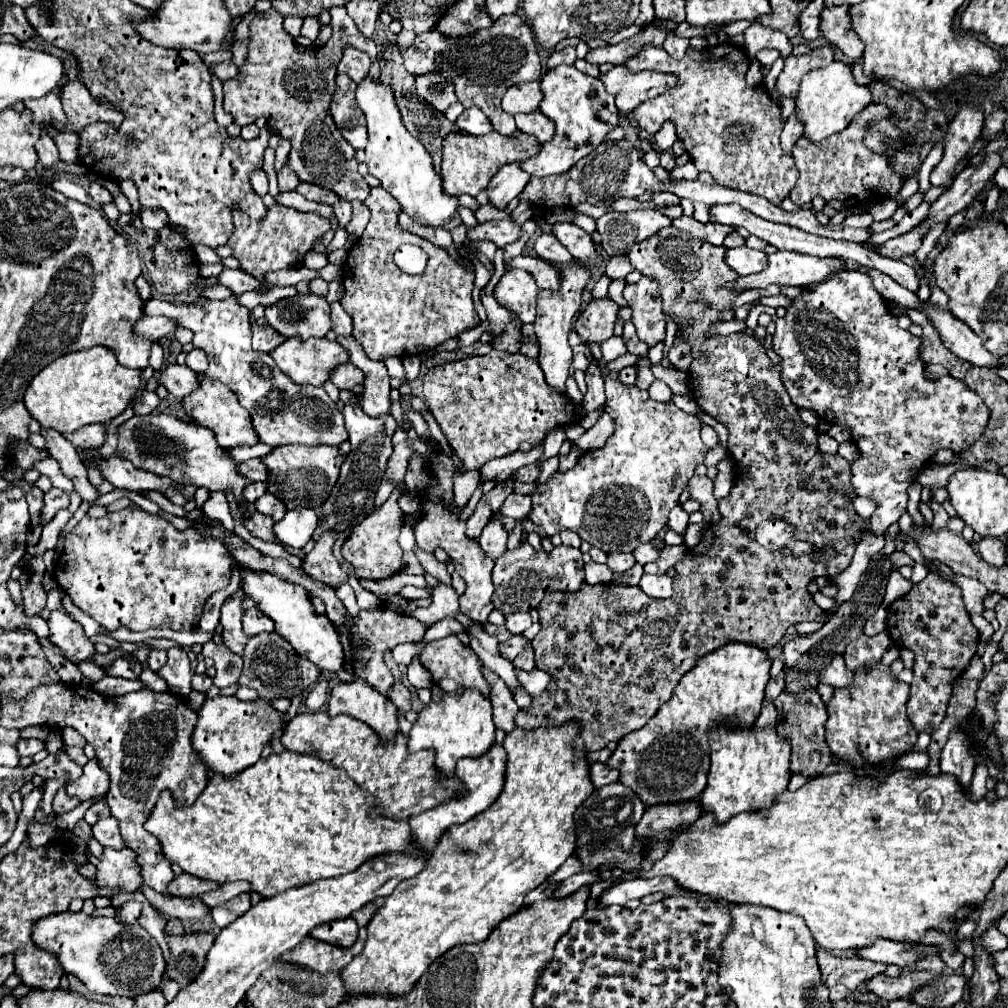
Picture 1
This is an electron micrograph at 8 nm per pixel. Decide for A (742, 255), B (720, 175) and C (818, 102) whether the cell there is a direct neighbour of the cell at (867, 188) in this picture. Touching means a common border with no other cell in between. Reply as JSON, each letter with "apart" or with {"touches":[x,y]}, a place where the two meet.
{"A":"apart","B":{"touches":[798,172]},"C":{"touches":[843,128]}}

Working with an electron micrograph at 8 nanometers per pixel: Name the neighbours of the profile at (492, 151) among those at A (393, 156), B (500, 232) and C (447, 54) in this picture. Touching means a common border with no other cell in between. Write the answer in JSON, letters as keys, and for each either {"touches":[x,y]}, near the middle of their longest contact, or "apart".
{"A":{"touches":[443,188]},"B":"apart","C":{"touches":[504,135]}}

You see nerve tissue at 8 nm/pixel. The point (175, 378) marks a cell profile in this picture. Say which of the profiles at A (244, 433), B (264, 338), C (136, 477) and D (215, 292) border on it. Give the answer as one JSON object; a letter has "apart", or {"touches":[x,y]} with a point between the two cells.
{"A":{"touches":[193,388]},"B":"apart","C":"apart","D":"apart"}

